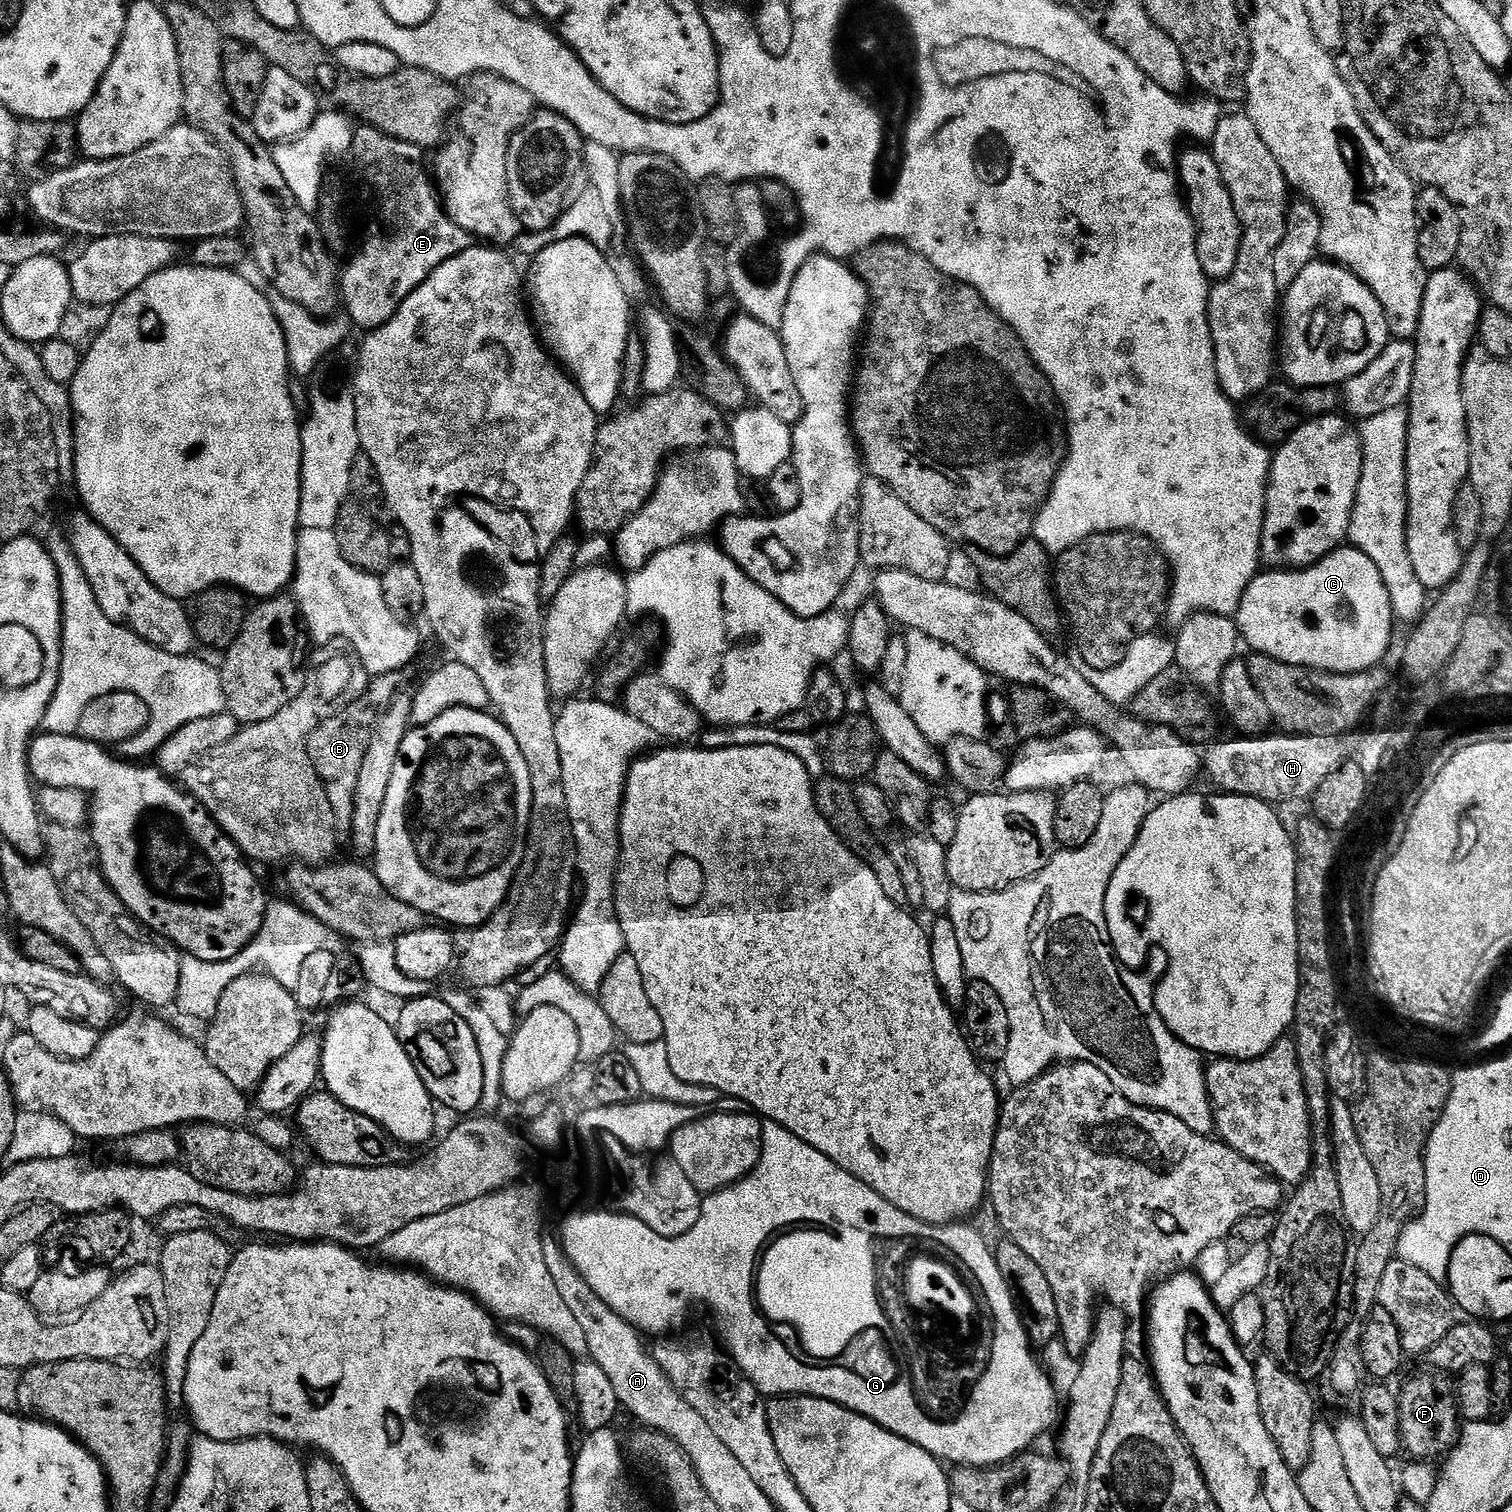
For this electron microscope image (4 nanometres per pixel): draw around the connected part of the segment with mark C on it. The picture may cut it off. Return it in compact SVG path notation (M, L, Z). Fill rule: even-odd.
M1341 546L1308 568L1264 571L1252 579L1250 586L1246 586L1234 617L1243 643L1248 643L1253 653L1299 668L1338 674L1366 672L1381 663L1380 659L1392 644L1394 617L1386 582L1382 582L1378 566L1374 566L1366 554L1351 546Z

